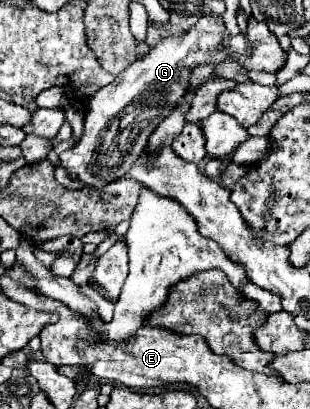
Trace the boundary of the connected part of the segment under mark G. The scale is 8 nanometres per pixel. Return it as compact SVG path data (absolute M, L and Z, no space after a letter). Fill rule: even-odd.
M201 18L187 34L167 38L159 46L153 46L143 60L133 62L111 84L85 98L87 108L83 136L73 148L59 154L61 166L67 174L77 176L79 182L91 188L101 188L125 176L133 162L139 160L155 126L167 118L175 108L175 102L183 98L191 66L199 66L199 62L219 62L219 58L227 54L221 46L223 38L227 38L227 30L221 18ZM215 46L219 46L219 50L215 50Z

